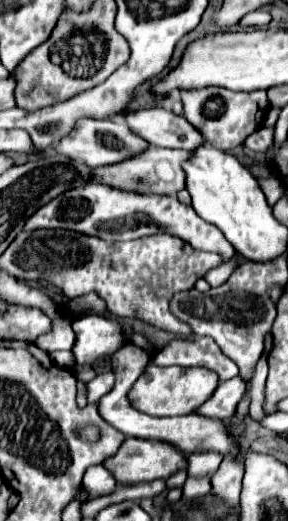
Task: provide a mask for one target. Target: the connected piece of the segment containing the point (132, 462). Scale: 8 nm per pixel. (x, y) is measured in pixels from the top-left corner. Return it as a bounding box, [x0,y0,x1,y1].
[104,438,186,486]

